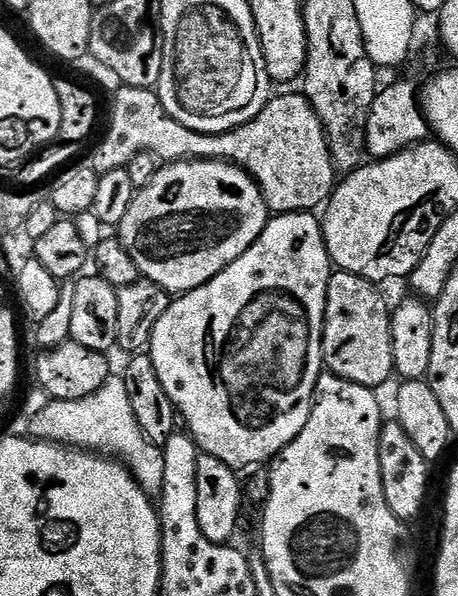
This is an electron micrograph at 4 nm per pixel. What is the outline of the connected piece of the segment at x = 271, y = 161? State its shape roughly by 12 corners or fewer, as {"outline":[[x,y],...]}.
{"outline":[[151,88],[119,89],[98,173],[140,152],[227,160],[273,213],[331,196],[328,135],[308,97],[273,95],[229,132],[182,126]]}

